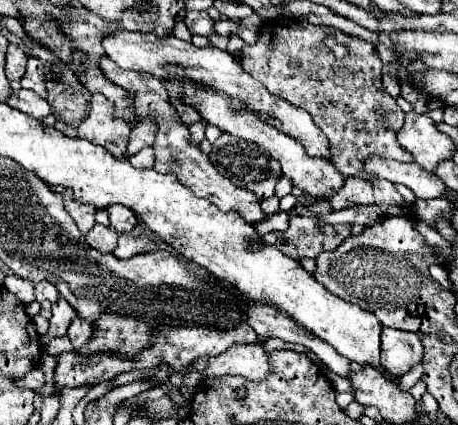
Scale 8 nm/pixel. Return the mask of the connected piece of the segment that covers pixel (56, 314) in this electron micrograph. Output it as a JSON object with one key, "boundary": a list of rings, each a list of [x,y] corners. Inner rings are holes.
{"boundary":[[[59,299],[55,305],[53,305],[53,317],[49,319],[49,331],[41,337],[41,341],[43,343],[49,343],[51,339],[55,339],[55,337],[63,337],[65,333],[67,333],[67,329],[69,329],[69,323],[71,323],[71,319],[75,317],[77,313],[75,313],[75,309],[65,301],[65,299]]]}

